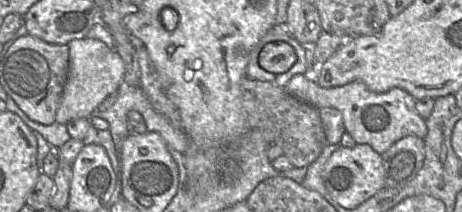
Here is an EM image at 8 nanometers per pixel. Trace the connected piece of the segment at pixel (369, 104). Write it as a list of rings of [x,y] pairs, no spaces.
[[[305,74],[294,75],[284,89],[288,95],[317,109],[328,107],[339,110],[343,115],[345,132],[353,137],[356,144],[368,144],[380,155],[405,136],[418,136],[424,140],[427,135],[426,121],[415,108],[416,99],[404,89],[392,88],[376,93],[360,81],[322,88]]]

